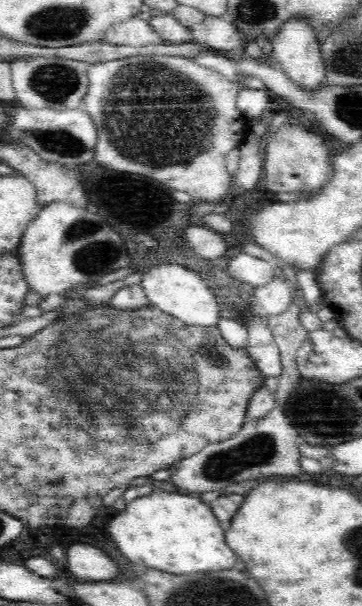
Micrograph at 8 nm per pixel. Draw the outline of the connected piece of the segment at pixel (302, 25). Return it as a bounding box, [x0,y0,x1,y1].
[269,16,326,89]

